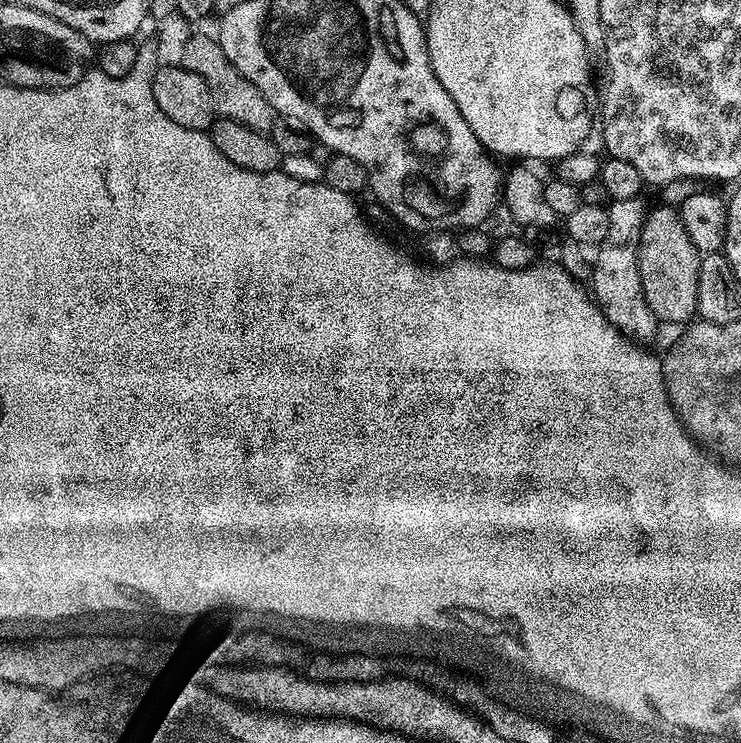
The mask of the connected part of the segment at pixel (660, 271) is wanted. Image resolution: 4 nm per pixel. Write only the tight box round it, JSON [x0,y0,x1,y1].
[640,206,701,321]

